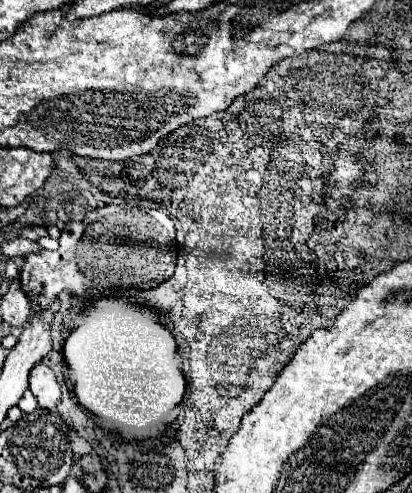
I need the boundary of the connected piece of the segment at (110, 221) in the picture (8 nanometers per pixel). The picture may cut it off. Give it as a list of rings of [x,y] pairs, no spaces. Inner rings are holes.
[[[116,203],[102,205],[96,211],[90,211],[80,223],[70,221],[64,225],[58,253],[46,249],[30,253],[24,259],[24,267],[20,271],[20,285],[28,299],[40,309],[48,309],[62,291],[82,295],[88,287],[126,287],[124,281],[130,279],[138,281],[138,287],[142,289],[156,287],[166,281],[176,269],[178,253],[174,237],[174,221],[164,211]],[[82,231],[86,231],[90,247],[86,247],[86,253],[76,253],[78,239],[84,239]],[[74,239],[76,251],[72,251]]]

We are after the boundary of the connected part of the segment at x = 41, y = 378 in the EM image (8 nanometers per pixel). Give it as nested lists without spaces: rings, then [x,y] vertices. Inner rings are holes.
[[[38,363],[30,371],[30,387],[34,397],[38,399],[38,405],[42,409],[54,409],[60,401],[60,385],[56,383],[56,375],[50,367],[44,363]]]

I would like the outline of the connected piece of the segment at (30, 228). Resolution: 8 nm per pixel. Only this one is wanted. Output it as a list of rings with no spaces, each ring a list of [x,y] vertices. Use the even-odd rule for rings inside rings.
[[[26,225],[26,227],[20,231],[20,235],[36,241],[36,239],[40,239],[40,237],[46,237],[48,231],[46,231],[46,227],[40,227],[40,225]]]

